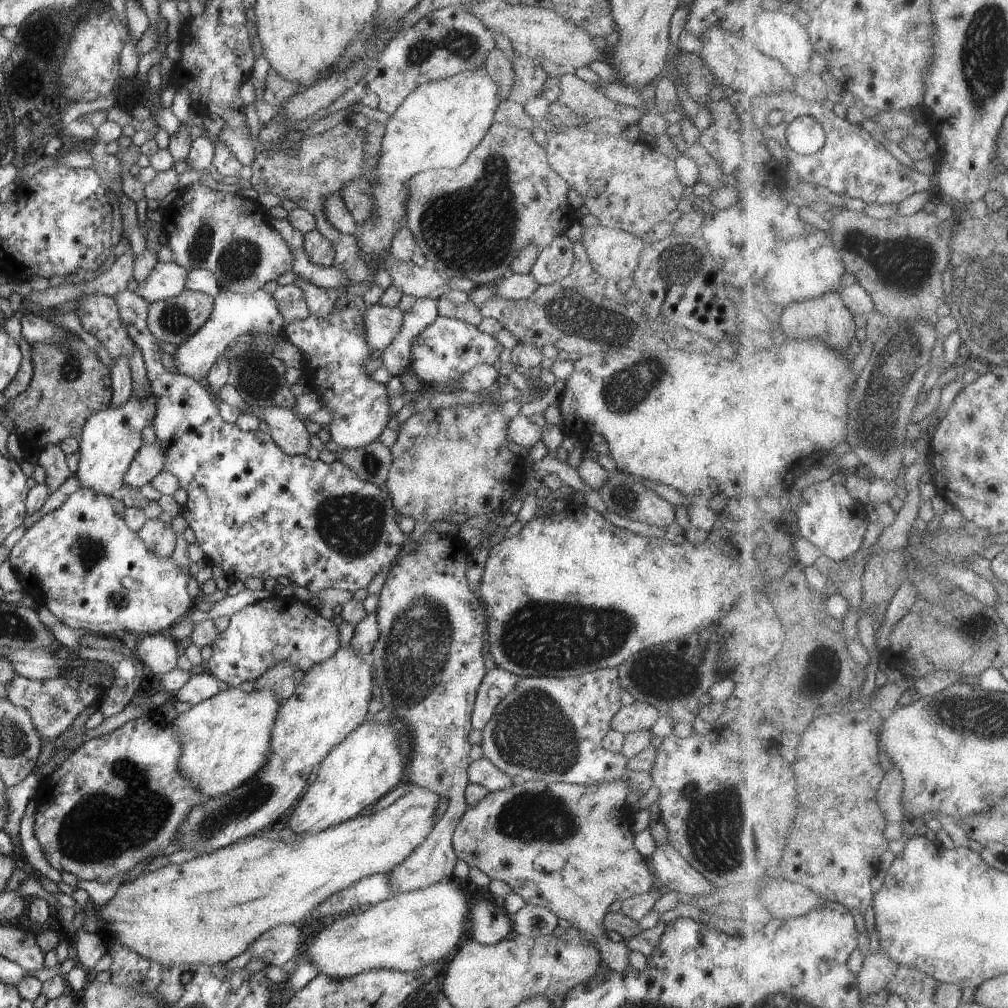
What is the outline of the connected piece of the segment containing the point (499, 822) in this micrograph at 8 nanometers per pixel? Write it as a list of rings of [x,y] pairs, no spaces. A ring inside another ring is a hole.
[[[628,777],[610,782],[589,784],[547,783],[524,781],[489,792],[466,812],[453,830],[452,844],[457,860],[464,860],[471,868],[478,868],[494,879],[505,882],[524,900],[551,910],[558,918],[568,920],[572,927],[588,934],[595,941],[601,962],[612,971],[628,968],[631,950],[621,943],[612,942],[603,927],[608,907],[616,900],[645,896],[652,888],[652,874],[645,858],[636,850],[635,836],[630,831],[630,820],[622,825],[622,806],[630,792]]]

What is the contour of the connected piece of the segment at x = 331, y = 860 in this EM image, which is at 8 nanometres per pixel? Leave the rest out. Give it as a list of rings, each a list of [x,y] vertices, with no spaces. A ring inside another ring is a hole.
[[[410,783],[410,789],[410,792],[386,809],[378,810],[378,812],[370,810],[360,813],[354,818],[338,823],[335,827],[327,828],[313,835],[301,833],[298,835],[300,840],[295,843],[272,840],[268,838],[268,835],[264,832],[261,836],[248,837],[236,841],[220,850],[208,853],[207,855],[200,855],[200,858],[195,857],[181,864],[168,863],[165,867],[160,867],[153,871],[145,870],[135,878],[122,883],[118,887],[115,896],[107,902],[107,905],[104,905],[100,910],[98,910],[96,906],[94,907],[94,914],[99,920],[99,934],[104,938],[112,938],[112,936],[114,936],[116,939],[119,939],[122,946],[128,947],[132,952],[142,955],[145,959],[155,962],[161,967],[174,968],[180,965],[180,962],[188,962],[188,964],[184,964],[187,967],[194,965],[194,944],[196,944],[196,965],[225,965],[228,960],[232,960],[232,958],[247,950],[252,942],[267,930],[273,929],[278,925],[297,926],[302,918],[312,912],[323,900],[330,898],[334,893],[342,889],[345,890],[346,887],[351,887],[364,877],[375,875],[376,873],[384,873],[386,875],[397,864],[406,860],[406,858],[420,846],[420,843],[425,840],[428,834],[430,834],[430,831],[435,825],[438,813],[444,806],[444,802],[440,802],[439,794],[420,788],[412,783]]]

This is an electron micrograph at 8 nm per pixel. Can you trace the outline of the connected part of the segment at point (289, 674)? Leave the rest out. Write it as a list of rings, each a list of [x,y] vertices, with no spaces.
[[[278,663],[262,675],[262,680],[254,681],[255,690],[271,690],[280,700],[281,705],[294,694],[305,673],[290,663]]]

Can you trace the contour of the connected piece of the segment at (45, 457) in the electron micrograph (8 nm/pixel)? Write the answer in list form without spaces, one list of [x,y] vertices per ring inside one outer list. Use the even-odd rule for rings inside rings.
[[[48,445],[37,455],[37,464],[42,466],[46,472],[45,483],[51,493],[56,492],[74,472],[67,465],[67,454],[59,445]]]

